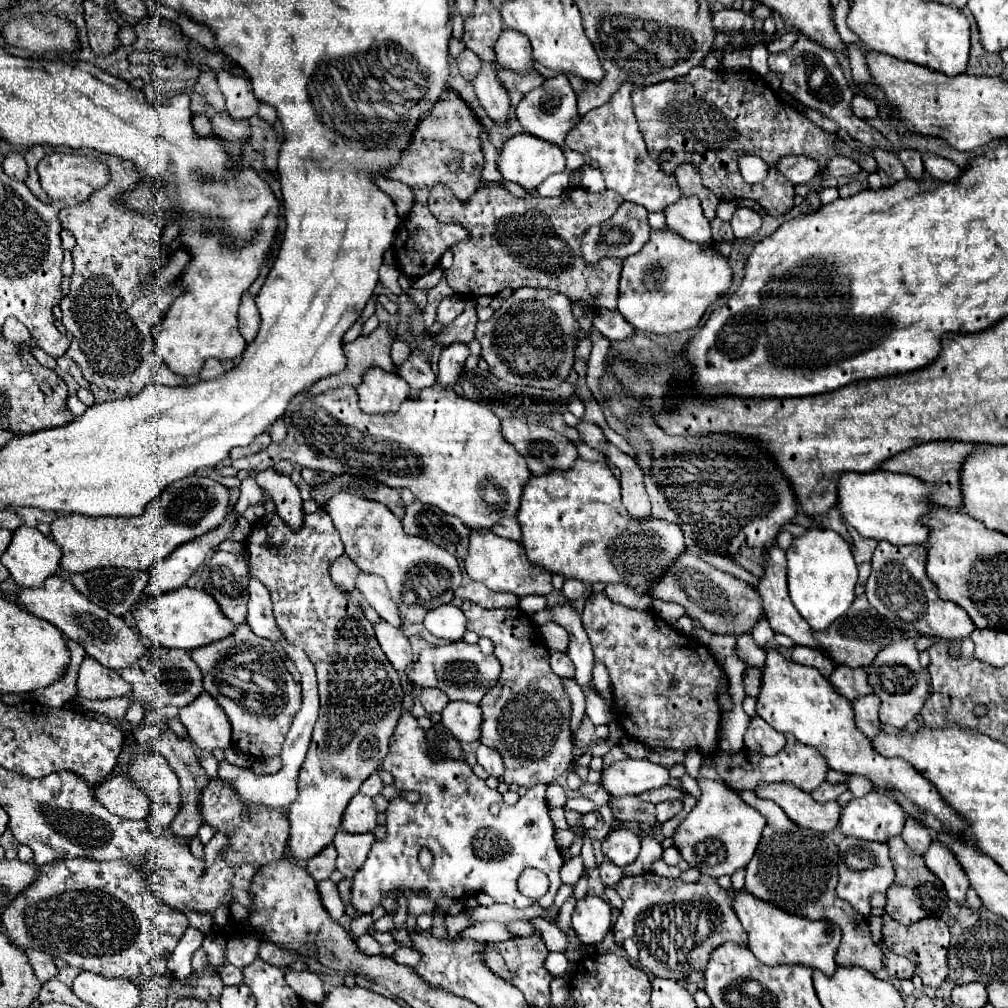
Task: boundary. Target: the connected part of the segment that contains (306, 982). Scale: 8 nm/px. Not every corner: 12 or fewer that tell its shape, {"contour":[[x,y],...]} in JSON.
{"contour":[[286,967],[285,980],[305,1002],[323,1000],[323,982],[309,970]]}

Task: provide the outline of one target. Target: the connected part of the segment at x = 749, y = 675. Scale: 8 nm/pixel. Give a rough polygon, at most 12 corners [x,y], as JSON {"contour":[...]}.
{"contour":[[747,667],[743,674],[746,695],[760,692],[761,672]]}

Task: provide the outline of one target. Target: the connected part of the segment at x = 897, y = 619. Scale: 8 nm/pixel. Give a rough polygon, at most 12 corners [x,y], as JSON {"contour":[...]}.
{"contour":[[881,540],[865,584],[905,632],[963,640],[961,606],[937,596],[925,546]]}

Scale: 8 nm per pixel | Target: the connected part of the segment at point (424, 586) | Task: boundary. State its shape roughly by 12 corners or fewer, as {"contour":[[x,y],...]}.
{"contour":[[325,504],[363,572],[385,578],[403,626],[453,600],[457,558],[405,534],[385,504]]}

